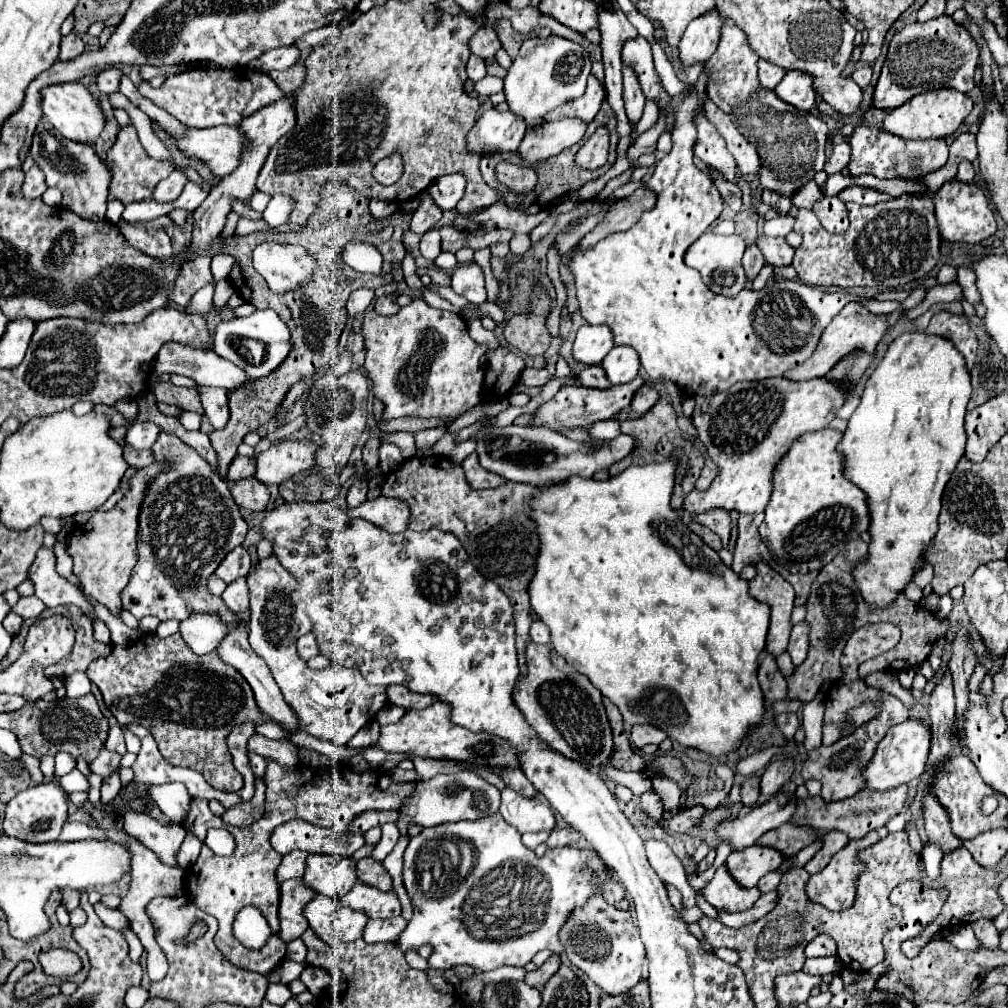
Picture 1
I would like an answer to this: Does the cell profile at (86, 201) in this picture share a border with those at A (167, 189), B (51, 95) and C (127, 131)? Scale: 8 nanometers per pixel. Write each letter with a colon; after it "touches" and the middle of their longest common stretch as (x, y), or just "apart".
A: apart
B: touches (62, 134)
C: touches (108, 185)

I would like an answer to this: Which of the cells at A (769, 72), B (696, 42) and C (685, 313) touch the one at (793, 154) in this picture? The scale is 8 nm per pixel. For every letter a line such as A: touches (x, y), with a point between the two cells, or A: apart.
A: touches (759, 79)
B: touches (719, 42)
C: touches (707, 81)

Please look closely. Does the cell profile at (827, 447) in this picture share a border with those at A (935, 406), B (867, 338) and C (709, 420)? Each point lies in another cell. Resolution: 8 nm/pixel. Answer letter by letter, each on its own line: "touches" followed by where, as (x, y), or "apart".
A: touches (855, 483)
B: apart
C: touches (783, 457)

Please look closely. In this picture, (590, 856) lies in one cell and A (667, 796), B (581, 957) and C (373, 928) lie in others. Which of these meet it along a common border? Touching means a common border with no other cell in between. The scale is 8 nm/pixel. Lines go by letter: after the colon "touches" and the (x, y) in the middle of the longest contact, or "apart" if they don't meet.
A: apart
B: touches (567, 917)
C: touches (402, 932)

